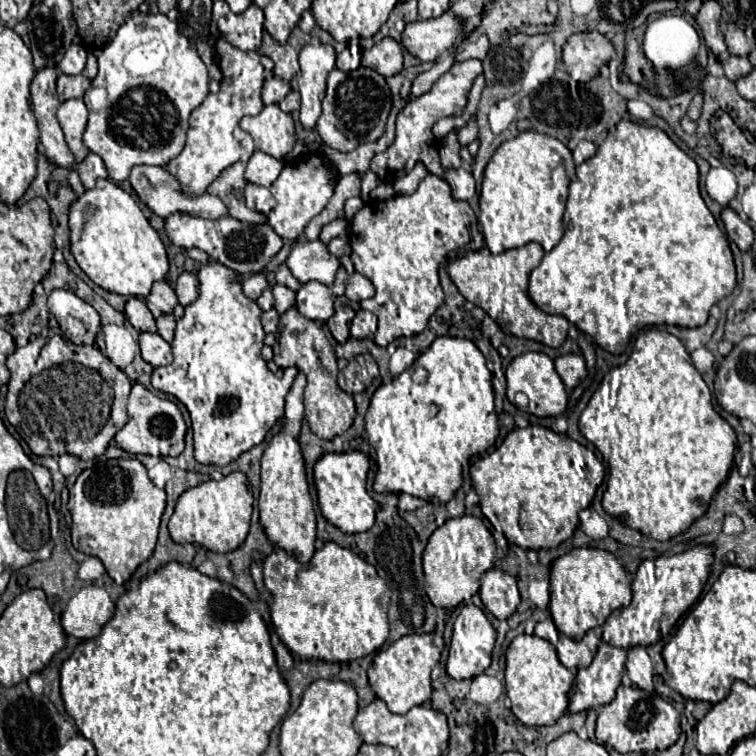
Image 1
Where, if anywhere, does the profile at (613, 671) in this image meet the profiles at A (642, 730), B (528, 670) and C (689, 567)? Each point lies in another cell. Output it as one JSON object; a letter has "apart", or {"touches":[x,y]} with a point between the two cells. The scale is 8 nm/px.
{"A":{"touches":[612,700]},"B":{"touches":[569,693]},"C":{"touches":[614,645]}}

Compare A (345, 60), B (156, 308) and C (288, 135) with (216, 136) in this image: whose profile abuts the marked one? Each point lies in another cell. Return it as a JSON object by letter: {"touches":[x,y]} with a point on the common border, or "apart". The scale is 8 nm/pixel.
{"A":"apart","B":"apart","C":{"touches":[246,130]}}

